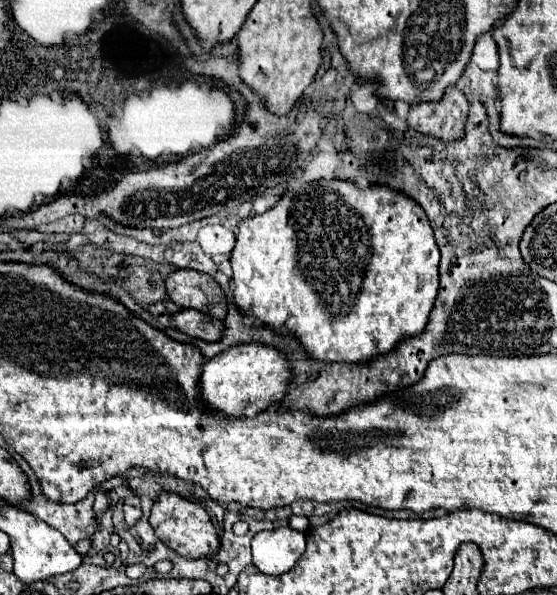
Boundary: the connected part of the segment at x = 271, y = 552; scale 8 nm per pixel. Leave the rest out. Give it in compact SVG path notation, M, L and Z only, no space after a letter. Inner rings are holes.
M290 526L258 532L251 541L254 566L264 574L288 572L298 562L304 546L306 536Z

